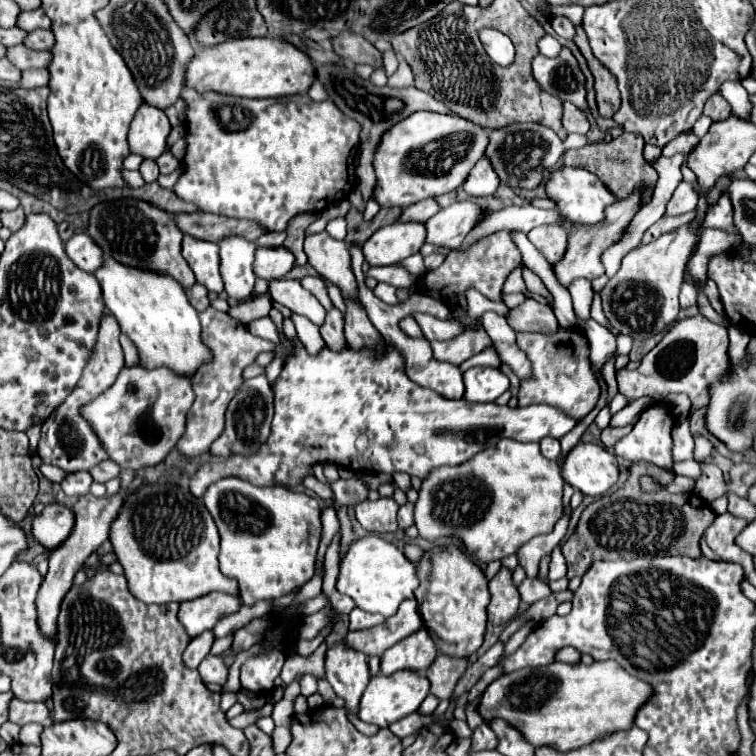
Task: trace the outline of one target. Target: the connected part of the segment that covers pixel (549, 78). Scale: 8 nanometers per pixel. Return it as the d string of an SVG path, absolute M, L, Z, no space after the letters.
M562 47L558 57L544 57L536 55L532 61L534 79L540 83L544 91L558 97L560 101L570 101L578 109L588 109L586 103L586 79L578 67L576 57L570 53L568 47Z

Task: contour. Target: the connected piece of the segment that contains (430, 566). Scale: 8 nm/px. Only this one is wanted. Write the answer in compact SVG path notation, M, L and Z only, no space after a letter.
M442 547L426 551L418 565L420 587L414 591L420 603L420 615L428 629L438 653L470 659L484 641L486 631L486 605L490 601L488 581L482 569L470 561L458 547Z

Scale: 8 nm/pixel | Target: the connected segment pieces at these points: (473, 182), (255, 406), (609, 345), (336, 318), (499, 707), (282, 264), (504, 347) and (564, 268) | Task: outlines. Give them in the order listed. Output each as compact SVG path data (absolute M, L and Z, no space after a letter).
M482 157L470 171L470 175L464 181L464 191L472 197L484 197L484 195L492 195L498 189L500 181L498 175L494 173L490 161L486 157Z
M266 375L246 379L242 389L236 393L236 397L228 405L226 429L212 443L210 453L218 455L218 457L232 457L232 455L252 457L266 443L266 437L270 437L270 427L272 427L272 417L274 417L272 399L274 399L274 393L266 381Z
M594 319L578 323L590 341L590 359L600 369L606 363L606 359L616 351L616 337L606 327L598 325Z
M334 307L332 311L328 311L326 315L326 323L320 327L322 339L326 343L328 349L344 349L346 339L344 339L344 319L340 315L340 311Z
M556 661L554 665L540 669L522 669L510 675L500 675L484 691L478 703L478 713L484 717L486 723L492 721L492 717L502 717L504 721L514 725L514 729L518 729L522 737L534 747L552 747L564 753L578 749L606 733L630 729L636 709L650 697L650 693L652 689L648 683L628 675L616 661L594 661L592 665L568 665Z
M258 247L253 270L261 279L279 279L294 267L294 255L284 247Z
M486 311L482 315L482 327L486 329L486 333L490 335L490 339L496 345L496 353L500 357L502 363L510 365L510 369L520 377L526 379L530 377L532 369L530 369L530 359L526 357L526 353L522 353L522 349L518 349L516 343L516 333L514 329L508 325L508 321L504 317L500 317L494 311Z
M630 195L628 199L622 199L614 205L610 205L606 209L606 219L602 225L574 225L574 229L568 231L568 247L566 247L566 253L562 257L562 261L558 261L558 265L552 265L554 267L554 275L558 277L558 283L562 287L568 287L574 279L580 279L580 277L586 277L588 281L604 275L604 267L600 263L600 255L606 247L610 247L612 243L616 243L620 237L622 237L622 231L624 227L632 221L634 213L636 213L636 207L638 205L638 197Z

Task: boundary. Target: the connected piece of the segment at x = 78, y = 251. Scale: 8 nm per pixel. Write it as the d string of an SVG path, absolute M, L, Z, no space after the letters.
M86 233L74 235L64 247L66 247L66 253L72 259L72 263L86 273L94 275L106 261L102 249L98 249L98 245L94 245L94 239Z

